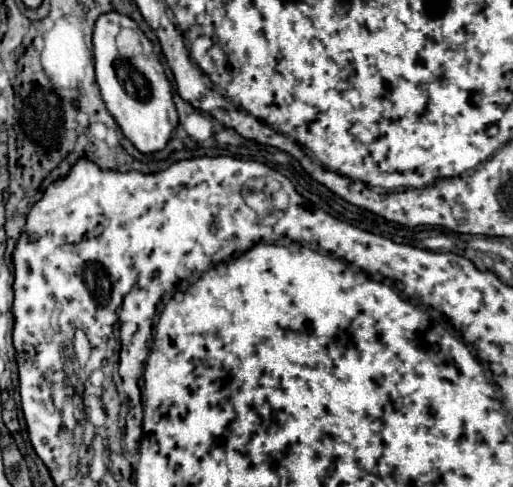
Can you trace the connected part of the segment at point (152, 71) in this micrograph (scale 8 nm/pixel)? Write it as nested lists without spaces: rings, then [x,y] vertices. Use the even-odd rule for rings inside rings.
[[[105,12],[97,18],[95,30],[93,30],[93,48],[95,48],[95,72],[97,72],[97,84],[101,88],[103,102],[123,134],[135,144],[139,152],[157,152],[163,150],[167,140],[171,138],[171,132],[177,126],[177,110],[173,104],[171,84],[165,76],[165,70],[159,62],[159,58],[153,52],[153,44],[145,34],[141,34],[143,52],[133,58],[121,56],[117,48],[117,34],[121,28],[139,30],[137,22],[121,12]]]

